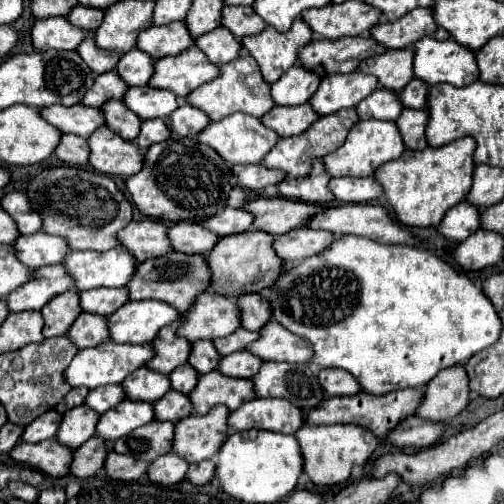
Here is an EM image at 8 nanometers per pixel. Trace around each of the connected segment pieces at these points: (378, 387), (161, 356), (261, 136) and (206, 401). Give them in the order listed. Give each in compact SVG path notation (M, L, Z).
M343 235L329 249L325 249L323 253L313 255L313 257L305 259L303 263L287 263L285 265L285 275L281 275L279 281L271 289L265 289L263 295L271 301L273 319L277 319L285 329L289 329L291 333L307 339L313 345L315 355L311 359L311 363L315 363L319 367L345 369L359 379L363 391L373 393L373 395L383 395L383 393L395 391L395 389L425 387L441 369L447 369L447 367L453 367L457 363L469 361L475 353L493 345L499 339L503 325L501 325L501 319L499 319L493 303L487 299L487 295L479 287L475 287L475 283L465 273L461 273L461 275L459 273L461 271L457 271L453 265L441 261L431 251L421 249L421 247L381 245L381 243L375 243L371 239L363 239L363 237L357 237L357 235Z
M179 317L175 323L171 323L159 331L157 339L153 341L155 357L147 363L149 369L169 375L175 367L187 363L191 343L177 335L177 329L181 327L181 323L183 323L183 317Z
M233 113L231 117L225 117L221 121L211 123L207 129L203 129L197 137L199 143L205 143L213 147L227 163L231 165L247 165L247 163L263 163L265 155L275 147L275 143L281 137L265 127L259 119L247 115L247 113Z
M219 371L201 375L195 391L189 395L193 403L193 413L199 415L209 413L213 405L227 405L233 411L255 397L257 395L253 391L251 379L235 379L219 375Z

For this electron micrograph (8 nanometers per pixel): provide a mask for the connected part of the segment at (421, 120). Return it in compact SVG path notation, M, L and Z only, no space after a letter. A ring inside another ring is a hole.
M403 109L403 113L397 119L397 127L403 135L403 141L407 145L407 149L425 149L427 141L425 141L425 127L427 127L427 109L419 109L419 111L411 111L411 109Z

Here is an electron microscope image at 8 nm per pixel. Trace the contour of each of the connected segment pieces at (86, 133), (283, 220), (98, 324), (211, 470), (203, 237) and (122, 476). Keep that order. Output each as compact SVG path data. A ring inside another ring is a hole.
M51 105L41 111L41 115L61 129L61 133L75 133L81 137L91 137L91 133L105 125L105 117L101 109L87 107L87 105Z
M255 199L245 205L247 211L255 215L255 229L261 229L271 235L283 235L297 227L303 227L307 219L315 217L315 213L325 211L321 205L291 201L291 199Z
M81 313L73 327L69 329L69 339L79 347L97 347L99 343L105 343L109 339L109 327L107 317L95 315L95 313Z
M215 459L193 463L193 465L189 465L189 473L187 473L187 477L193 485L205 485L213 479L213 475L215 475Z
M179 221L169 229L169 239L175 251L209 253L219 241L219 235L215 235L213 231L207 231L195 221Z
M111 451L107 455L105 461L105 473L111 479L119 479L119 481L137 481L145 475L147 471L147 463L131 459L131 455L121 455Z

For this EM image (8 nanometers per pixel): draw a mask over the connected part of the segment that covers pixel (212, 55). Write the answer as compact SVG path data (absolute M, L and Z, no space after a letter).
M217 27L195 39L195 45L219 67L237 59L241 51L241 41L237 41L227 27Z

